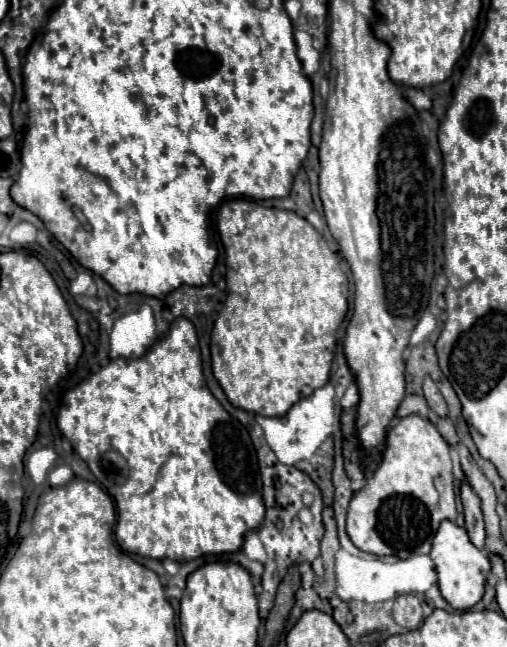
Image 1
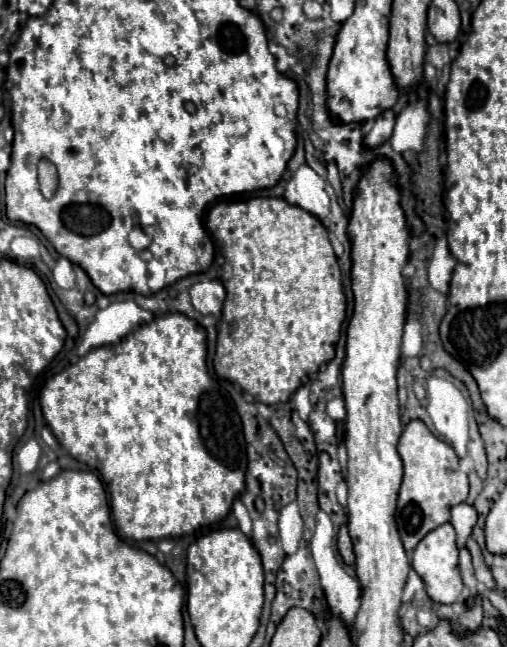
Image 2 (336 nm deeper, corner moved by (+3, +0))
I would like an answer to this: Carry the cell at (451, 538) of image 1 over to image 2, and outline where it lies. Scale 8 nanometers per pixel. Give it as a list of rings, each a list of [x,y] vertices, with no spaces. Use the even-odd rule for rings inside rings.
[[[449,522],[431,530],[417,544],[417,548],[413,550],[411,566],[425,582],[425,590],[431,600],[435,600],[439,604],[453,604],[463,594],[463,582],[461,582],[461,574],[459,574],[459,550],[455,546],[455,530]]]

